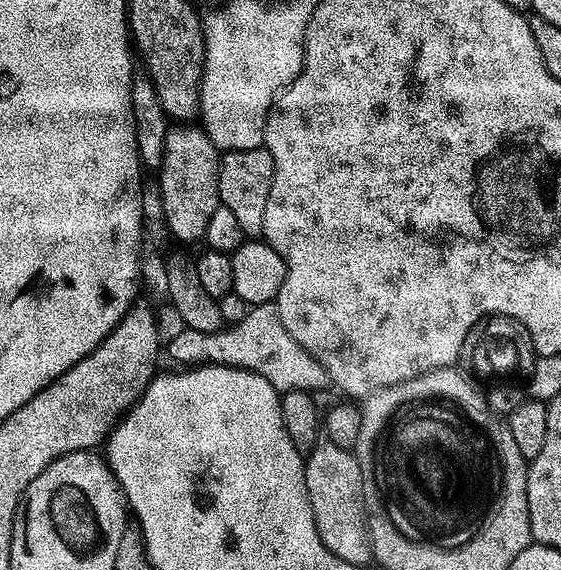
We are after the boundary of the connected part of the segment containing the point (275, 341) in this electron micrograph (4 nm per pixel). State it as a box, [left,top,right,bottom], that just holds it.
[165,303,329,393]

